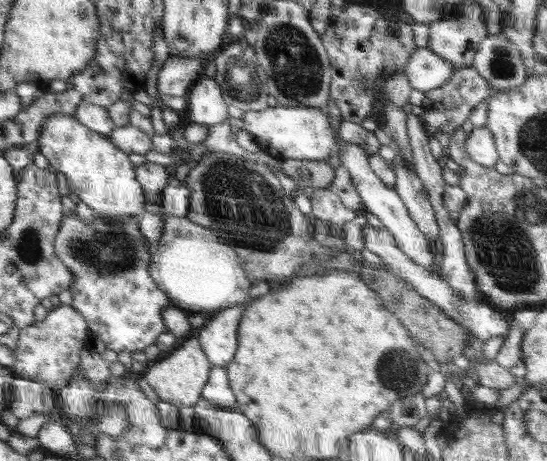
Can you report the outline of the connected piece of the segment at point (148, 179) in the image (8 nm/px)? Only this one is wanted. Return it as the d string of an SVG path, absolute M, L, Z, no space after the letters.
M145 162L134 169L136 181L142 187L144 203L160 204L162 190L168 184L169 175L162 165Z

